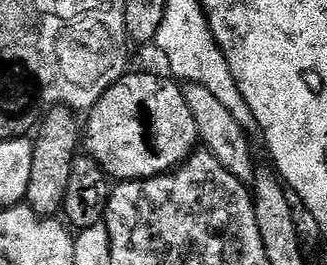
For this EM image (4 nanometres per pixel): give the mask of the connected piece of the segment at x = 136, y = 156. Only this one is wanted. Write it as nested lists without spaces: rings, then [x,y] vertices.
[[[126,72],[88,110],[89,122],[83,125],[83,149],[110,178],[118,182],[144,181],[160,173],[172,173],[198,148],[199,138],[195,118],[184,98],[183,89],[176,80],[157,73]]]

